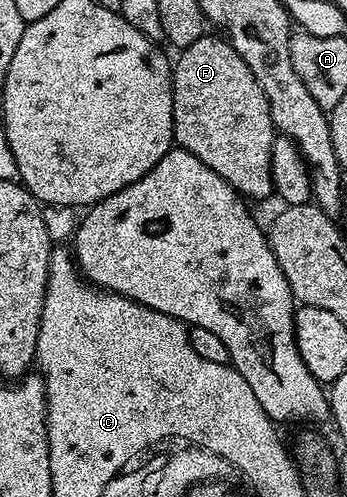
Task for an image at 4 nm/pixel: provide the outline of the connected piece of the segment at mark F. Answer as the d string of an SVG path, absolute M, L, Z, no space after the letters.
M204 33L193 45L181 49L177 56L173 63L173 137L176 146L199 157L207 169L215 169L215 173L231 184L238 195L250 200L272 196L271 141L275 128L267 97L263 97L263 89L259 89L259 81L255 81L243 57L235 53L228 39L216 39L211 33Z

